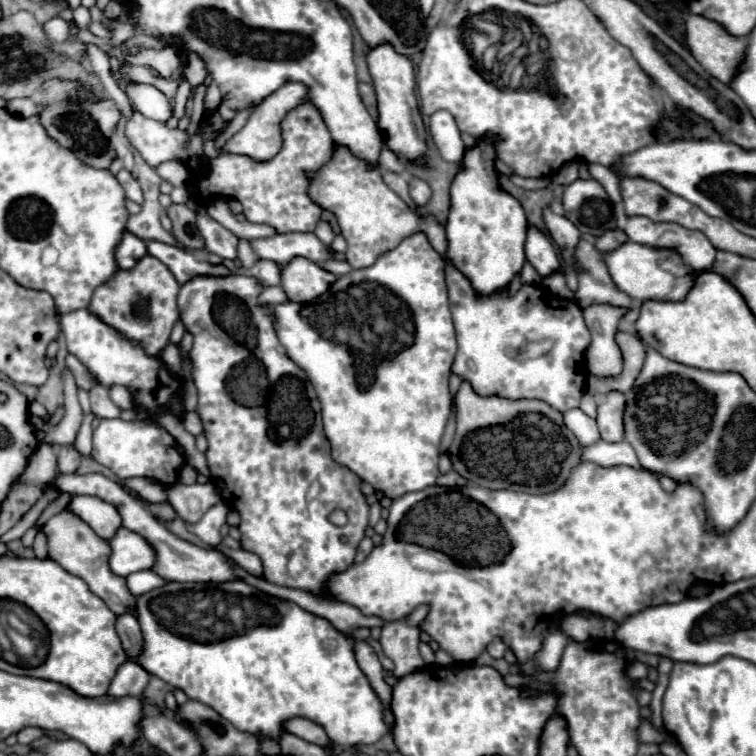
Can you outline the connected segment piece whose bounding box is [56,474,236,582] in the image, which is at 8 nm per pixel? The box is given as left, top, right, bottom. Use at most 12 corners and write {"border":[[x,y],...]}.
{"border":[[102,474],[56,486],[112,504],[122,526],[156,552],[152,570],[174,582],[236,578],[218,550],[174,536],[144,504]]}

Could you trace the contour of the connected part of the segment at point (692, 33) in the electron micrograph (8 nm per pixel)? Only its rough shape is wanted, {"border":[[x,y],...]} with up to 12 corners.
{"border":[[698,14],[686,18],[686,42],[700,66],[726,84],[744,38]]}

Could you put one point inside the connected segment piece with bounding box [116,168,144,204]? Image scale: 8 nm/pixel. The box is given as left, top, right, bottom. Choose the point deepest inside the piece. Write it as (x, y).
(131, 186)

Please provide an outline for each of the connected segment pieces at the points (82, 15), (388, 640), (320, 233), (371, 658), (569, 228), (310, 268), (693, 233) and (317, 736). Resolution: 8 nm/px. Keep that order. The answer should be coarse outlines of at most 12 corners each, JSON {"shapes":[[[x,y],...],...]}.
{"shapes":[[[82,5],[73,9],[74,21],[82,28],[89,28],[90,12]],[[384,624],[380,644],[398,678],[424,666],[420,626]],[[318,222],[314,234],[324,244],[332,244],[334,232],[328,222]],[[356,642],[356,660],[384,704],[384,718],[394,728],[392,686],[368,642]],[[544,208],[544,222],[562,252],[580,238],[578,228],[566,216]],[[308,258],[282,268],[292,302],[312,302],[336,276]],[[628,216],[628,240],[710,270],[718,248],[680,224]],[[292,718],[286,730],[318,744],[332,746],[324,728],[306,720]]]}

